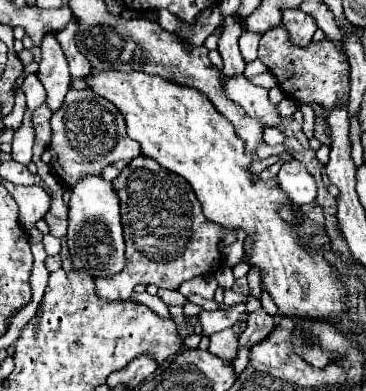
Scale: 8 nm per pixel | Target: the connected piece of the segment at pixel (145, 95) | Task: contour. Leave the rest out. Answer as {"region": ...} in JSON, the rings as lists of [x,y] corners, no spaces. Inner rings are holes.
{"region":[[[93,71],[85,77],[85,81],[91,91],[95,91],[95,95],[105,97],[121,111],[127,123],[127,135],[141,143],[143,155],[155,159],[161,167],[179,173],[191,183],[209,221],[219,223],[227,229],[241,227],[247,231],[247,235],[255,235],[253,241],[245,243],[245,251],[249,251],[249,265],[257,265],[261,269],[261,275],[265,273],[261,283],[277,303],[281,315],[305,319],[333,319],[337,317],[337,313],[347,309],[347,291],[337,281],[337,271],[331,269],[331,265],[319,253],[307,251],[307,247],[299,243],[295,227],[285,223],[277,215],[277,209],[281,205],[291,205],[291,201],[281,191],[277,181],[263,183],[249,173],[251,159],[243,151],[245,143],[235,135],[231,123],[227,123],[227,119],[223,119],[223,115],[215,111],[207,95],[195,91],[193,87],[179,87],[179,83],[171,83],[169,79],[159,79],[159,75],[147,75],[143,71]]]}

